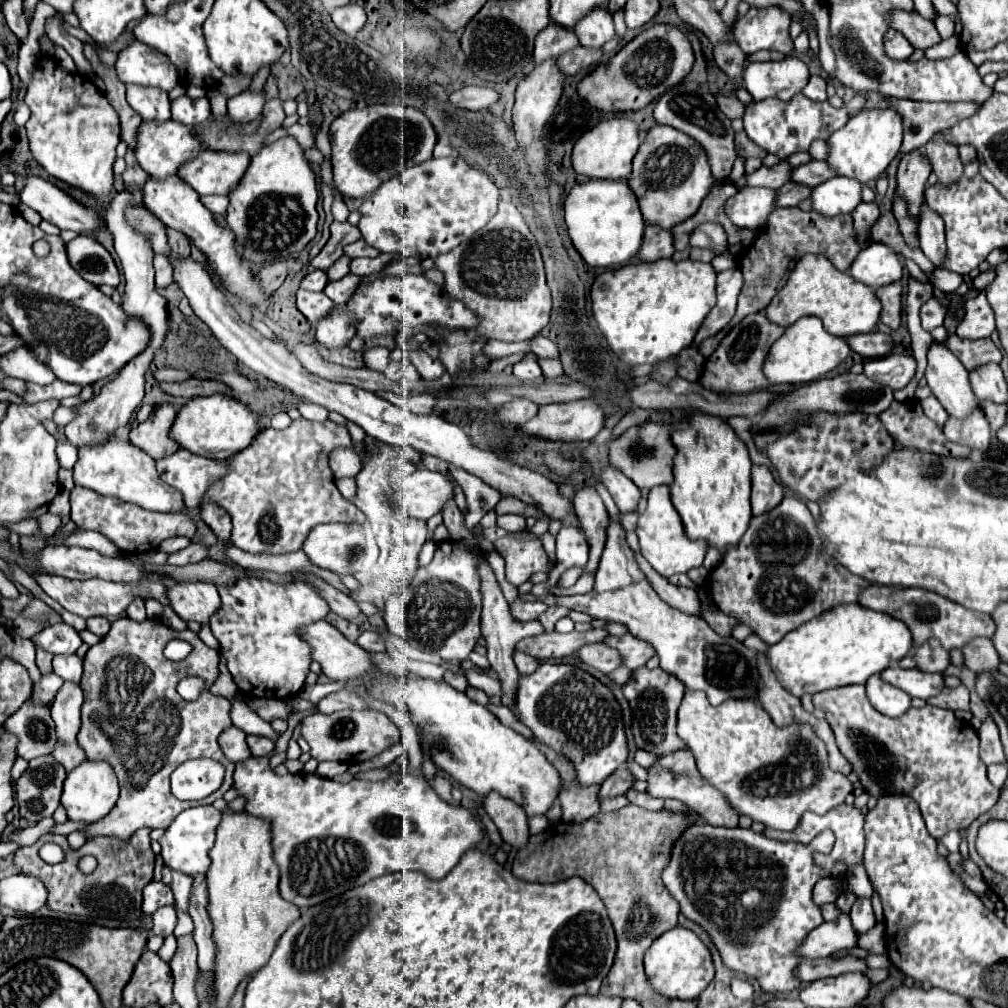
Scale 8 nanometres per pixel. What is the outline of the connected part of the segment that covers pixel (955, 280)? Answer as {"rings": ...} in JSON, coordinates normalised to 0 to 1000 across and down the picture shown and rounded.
{"rings":[[[931,266],[927,268],[925,278],[927,278],[927,282],[929,282],[933,288],[937,288],[937,290],[946,290],[946,288],[956,280],[956,276],[954,276],[952,272],[942,272],[942,270],[931,268]]]}

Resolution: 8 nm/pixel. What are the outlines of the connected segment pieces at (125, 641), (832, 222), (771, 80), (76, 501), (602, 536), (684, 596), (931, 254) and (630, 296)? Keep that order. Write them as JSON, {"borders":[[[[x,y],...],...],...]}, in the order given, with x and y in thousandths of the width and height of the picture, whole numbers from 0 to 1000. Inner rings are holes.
{"borders":[[[[115,613],[111,617],[111,623],[105,629],[105,633],[101,633],[95,641],[89,641],[83,651],[83,669],[81,669],[81,677],[79,677],[79,683],[83,687],[83,698],[81,698],[81,722],[77,728],[77,738],[83,742],[87,754],[109,756],[109,760],[113,762],[113,766],[119,774],[119,792],[115,796],[115,802],[103,813],[97,813],[85,821],[85,825],[91,829],[115,829],[115,831],[125,833],[139,821],[151,821],[151,823],[167,821],[181,804],[195,799],[208,799],[212,794],[220,792],[220,788],[226,782],[230,782],[230,778],[232,778],[232,772],[230,772],[232,758],[220,748],[220,744],[216,740],[216,730],[224,722],[230,720],[228,710],[226,710],[228,696],[224,692],[208,687],[208,683],[212,681],[212,677],[218,669],[216,667],[216,645],[206,643],[196,633],[196,629],[192,629],[190,625],[183,625],[183,627],[175,629],[173,625],[169,625],[163,619],[149,621],[149,617],[151,615],[133,617],[129,613]],[[177,631],[181,635],[185,635],[187,639],[190,639],[190,647],[187,649],[187,653],[183,653],[179,657],[171,657],[171,655],[163,653],[161,637],[167,637],[169,633],[177,633]],[[185,671],[200,673],[204,679],[198,692],[194,692],[190,696],[183,694],[175,687],[177,677]],[[190,750],[192,752],[210,752],[210,754],[218,756],[223,761],[222,778],[218,784],[214,784],[212,788],[199,795],[180,795],[169,784],[169,770],[181,756],[188,754]]],[[[770,206],[768,212],[762,214],[758,226],[750,234],[746,244],[732,258],[732,264],[738,272],[738,284],[732,294],[732,308],[728,315],[724,317],[720,327],[716,327],[716,331],[710,331],[708,335],[704,335],[704,339],[696,339],[694,351],[702,355],[708,349],[708,345],[714,341],[714,337],[724,329],[724,325],[728,325],[742,312],[758,308],[766,300],[766,296],[780,284],[790,260],[798,252],[804,252],[804,250],[817,252],[831,268],[839,270],[845,264],[851,250],[863,240],[865,240],[865,230],[861,230],[861,236],[857,240],[851,240],[845,212],[831,212],[827,216],[812,216],[812,212],[796,210],[794,206]]],[[[780,56],[776,60],[744,62],[738,67],[736,79],[748,99],[758,99],[764,95],[784,99],[800,85],[802,75],[802,65],[794,58]]],[[[73,482],[69,488],[69,500],[71,500],[71,516],[81,526],[95,526],[103,530],[107,536],[111,536],[121,548],[149,548],[159,542],[161,536],[169,532],[185,532],[192,534],[194,520],[187,512],[185,506],[179,508],[151,508],[143,506],[137,500],[123,498],[113,492],[101,492],[93,486]]],[[[579,482],[577,486],[571,488],[569,492],[569,508],[575,516],[575,522],[585,538],[585,558],[581,565],[591,565],[599,540],[601,540],[601,526],[603,526],[603,508],[601,502],[591,488],[589,482]]],[[[629,548],[629,556],[633,558],[635,565],[639,567],[641,575],[645,577],[645,581],[651,585],[651,589],[661,595],[665,601],[679,605],[681,609],[692,609],[692,589],[685,583],[675,583],[667,577],[663,577],[661,573],[657,573],[649,563],[645,563],[645,560],[641,558],[641,554],[637,554],[635,548]]],[[[919,200],[913,208],[913,246],[929,264],[935,260],[935,252],[938,250],[937,220],[927,208],[919,204]]],[[[651,258],[621,262],[589,278],[585,288],[587,312],[607,349],[627,349],[633,355],[627,359],[651,361],[685,343],[696,315],[708,304],[708,284],[710,270],[698,260]]]]}

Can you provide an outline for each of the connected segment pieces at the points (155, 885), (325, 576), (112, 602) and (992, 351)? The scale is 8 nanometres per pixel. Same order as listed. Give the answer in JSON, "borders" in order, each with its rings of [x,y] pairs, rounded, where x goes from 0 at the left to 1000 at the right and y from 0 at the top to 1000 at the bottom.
{"borders":[[[[149,875],[143,883],[143,897],[141,903],[143,907],[153,907],[157,901],[161,899],[171,899],[173,897],[173,889],[169,879],[165,879],[163,875]]],[[[224,542],[222,544],[222,552],[240,562],[240,563],[250,563],[250,565],[266,565],[266,567],[274,567],[274,569],[286,569],[286,567],[310,567],[313,571],[317,571],[319,575],[331,579],[333,583],[337,583],[339,587],[347,589],[339,577],[337,577],[337,571],[331,569],[331,567],[325,567],[321,563],[315,563],[308,558],[308,554],[298,546],[298,548],[292,548],[292,550],[280,550],[280,552],[256,552],[256,550],[244,550],[242,546],[236,546],[234,542]]],[[[44,569],[44,571],[36,571],[36,577],[40,579],[40,583],[50,591],[54,593],[63,605],[87,615],[87,613],[93,613],[93,611],[119,611],[125,601],[131,597],[133,591],[139,591],[139,593],[153,593],[153,595],[159,595],[161,599],[167,599],[167,593],[165,593],[165,585],[153,585],[153,589],[141,589],[139,585],[129,585],[129,581],[121,581],[121,579],[115,579],[115,577],[101,577],[101,575],[83,575],[83,577],[77,577],[77,575],[66,575],[62,571]]],[[[942,333],[938,343],[942,349],[952,353],[954,361],[960,368],[974,363],[974,361],[980,361],[980,359],[992,361],[992,357],[994,357],[994,349],[988,345],[988,341],[982,335],[964,339],[964,337],[950,337],[948,333]]]]}

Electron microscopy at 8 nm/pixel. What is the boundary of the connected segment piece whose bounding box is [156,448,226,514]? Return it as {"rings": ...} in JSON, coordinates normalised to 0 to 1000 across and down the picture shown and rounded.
{"rings":[[[179,444],[171,452],[155,456],[155,466],[161,478],[181,488],[183,500],[190,510],[196,508],[198,492],[204,488],[208,478],[224,468],[224,458],[206,456]]]}

